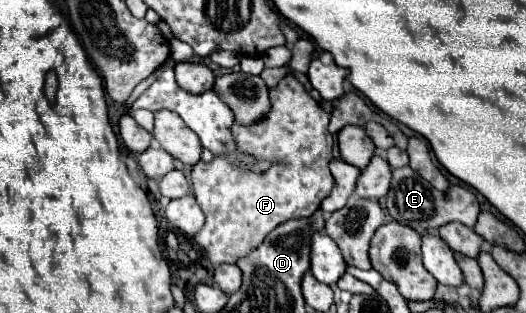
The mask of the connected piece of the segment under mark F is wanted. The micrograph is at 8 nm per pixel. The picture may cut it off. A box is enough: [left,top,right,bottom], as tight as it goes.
[191,76,333,264]

